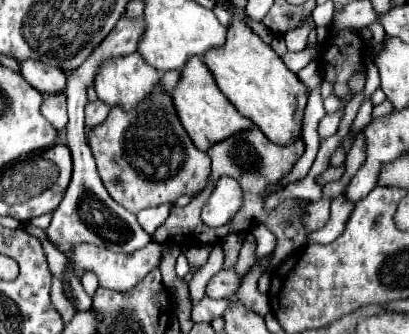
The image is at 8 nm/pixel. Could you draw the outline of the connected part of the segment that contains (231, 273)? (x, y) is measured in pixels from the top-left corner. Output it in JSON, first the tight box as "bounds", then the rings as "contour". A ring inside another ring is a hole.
{"bounds":[207,270,243,298],"contour":[[[221,270],[217,272],[207,286],[209,298],[233,298],[243,282],[243,276],[239,276],[235,270]]]}

